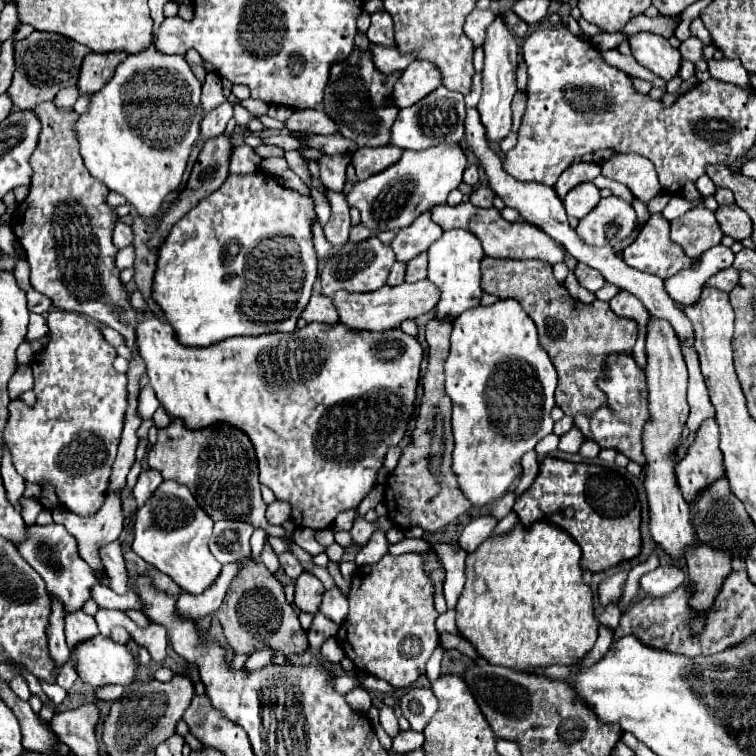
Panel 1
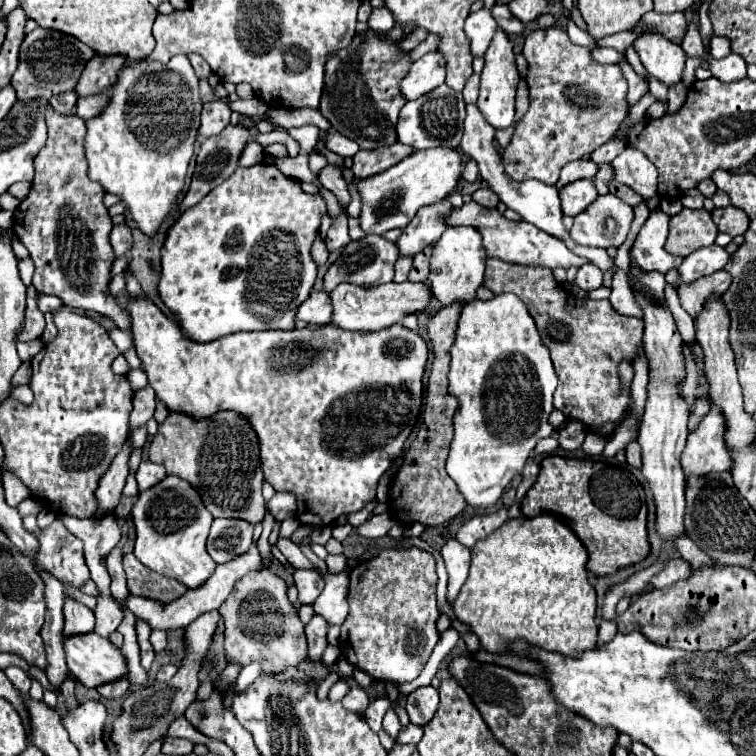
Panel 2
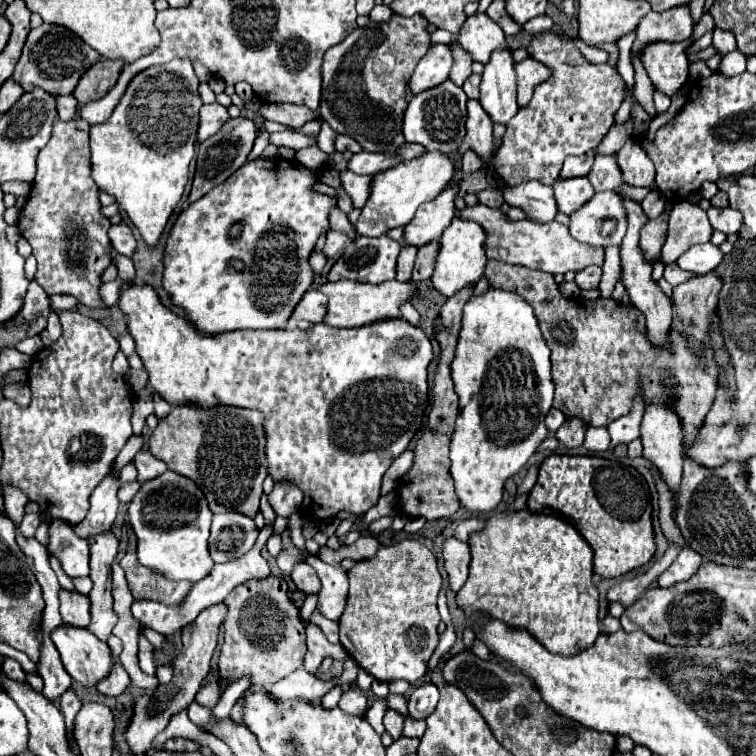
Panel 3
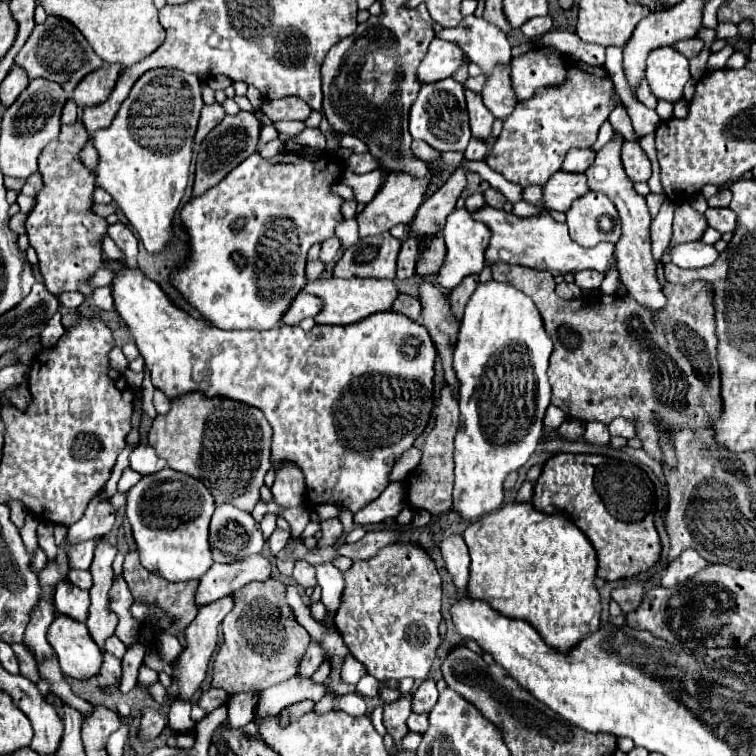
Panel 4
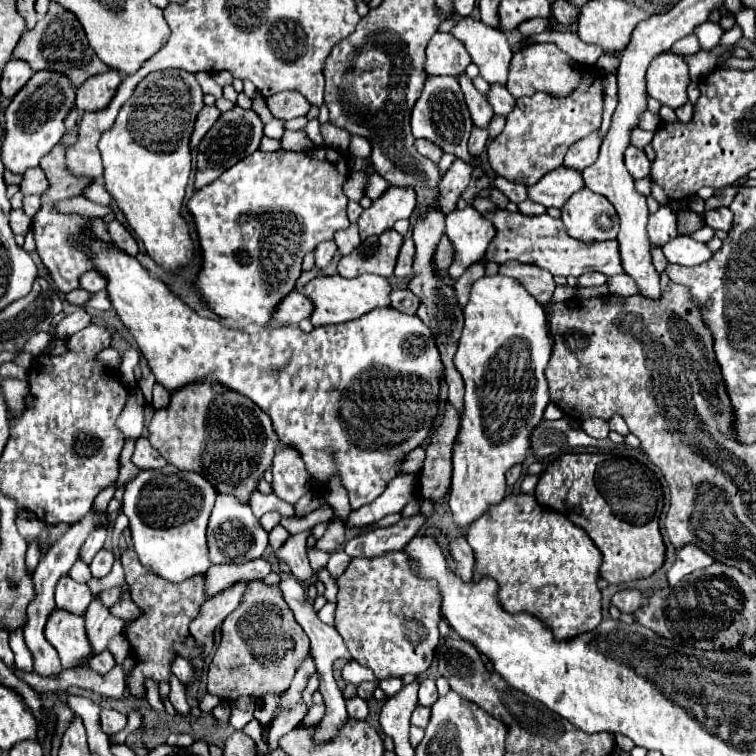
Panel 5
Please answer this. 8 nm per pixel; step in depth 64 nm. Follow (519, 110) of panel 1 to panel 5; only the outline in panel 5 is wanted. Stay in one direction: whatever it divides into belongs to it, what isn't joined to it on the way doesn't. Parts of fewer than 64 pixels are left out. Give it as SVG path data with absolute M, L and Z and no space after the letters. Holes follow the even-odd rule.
M530 44L512 56L506 88L516 99L532 96L539 91L556 98L566 98L578 88L584 74L582 70L586 70L586 66L580 66L578 62L574 62L556 44Z

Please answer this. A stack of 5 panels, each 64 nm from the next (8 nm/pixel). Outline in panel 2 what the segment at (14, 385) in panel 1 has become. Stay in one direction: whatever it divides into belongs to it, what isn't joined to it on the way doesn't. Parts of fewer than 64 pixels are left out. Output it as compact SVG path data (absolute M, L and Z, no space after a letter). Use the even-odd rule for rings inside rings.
M24 362L24 364L16 370L16 374L14 374L14 378L12 378L12 386L28 384L28 382L30 382L30 364Z

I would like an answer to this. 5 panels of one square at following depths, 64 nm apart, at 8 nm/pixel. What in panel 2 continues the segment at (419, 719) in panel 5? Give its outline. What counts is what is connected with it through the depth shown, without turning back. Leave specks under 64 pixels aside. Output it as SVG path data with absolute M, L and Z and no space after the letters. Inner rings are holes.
M410 722L408 726L404 726L404 728L400 730L396 742L400 742L400 744L418 744L420 738L422 738L422 726Z

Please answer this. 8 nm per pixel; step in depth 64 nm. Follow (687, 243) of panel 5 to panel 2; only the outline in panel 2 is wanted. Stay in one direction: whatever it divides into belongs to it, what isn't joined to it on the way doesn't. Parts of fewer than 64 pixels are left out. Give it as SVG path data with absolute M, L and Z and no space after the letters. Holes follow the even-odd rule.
M712 244L706 248L698 248L682 260L678 268L680 282L674 284L674 288L678 288L682 282L694 282L706 274L722 270L726 262L728 262L728 252L722 246Z

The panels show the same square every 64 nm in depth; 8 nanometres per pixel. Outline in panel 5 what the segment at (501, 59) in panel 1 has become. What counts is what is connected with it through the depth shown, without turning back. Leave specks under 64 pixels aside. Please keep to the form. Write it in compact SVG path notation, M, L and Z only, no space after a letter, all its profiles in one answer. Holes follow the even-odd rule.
M492 86L490 92L486 94L490 106L494 108L494 114L500 114L500 116L506 116L514 104L516 104L516 98L504 88L504 86Z

